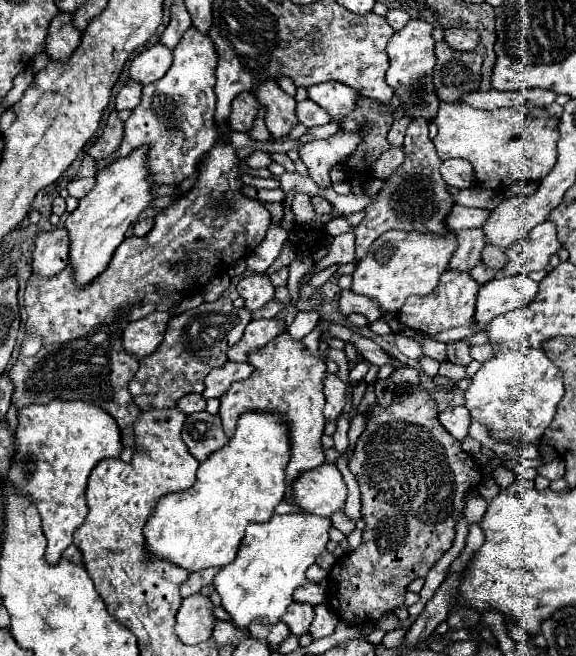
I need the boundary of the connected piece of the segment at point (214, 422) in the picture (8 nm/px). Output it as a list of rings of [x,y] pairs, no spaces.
[[[198,411],[186,417],[182,429],[182,441],[198,461],[206,461],[210,453],[228,443],[228,437],[220,425],[218,415]]]

